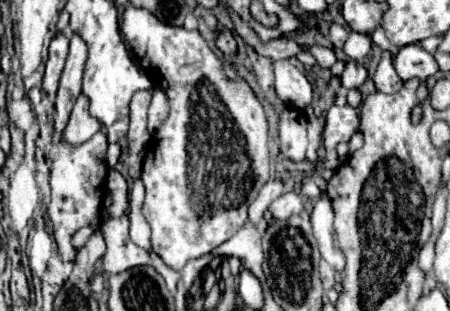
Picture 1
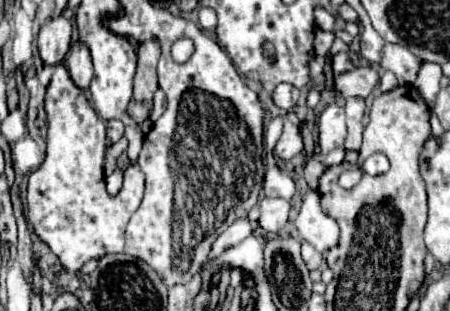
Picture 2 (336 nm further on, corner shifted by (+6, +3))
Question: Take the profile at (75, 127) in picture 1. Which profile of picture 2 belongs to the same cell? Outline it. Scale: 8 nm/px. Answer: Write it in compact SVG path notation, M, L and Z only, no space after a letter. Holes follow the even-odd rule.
M76 41L72 45L72 51L66 59L66 67L70 71L72 81L76 83L76 87L80 89L88 89L90 81L94 77L94 69L92 69L92 59L90 59L90 51L86 49L84 43Z

